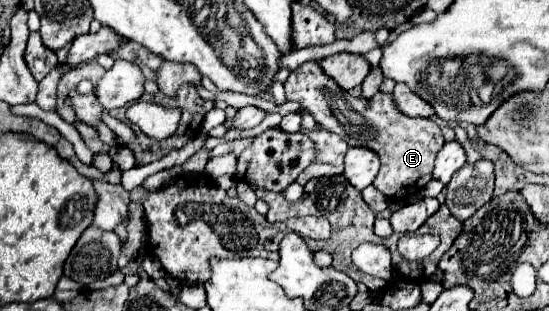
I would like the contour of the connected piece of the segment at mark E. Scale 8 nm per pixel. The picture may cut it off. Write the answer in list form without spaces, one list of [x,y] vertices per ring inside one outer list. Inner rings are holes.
[[[307,61],[293,69],[285,81],[287,101],[297,101],[305,111],[309,111],[315,121],[343,137],[349,145],[371,147],[381,157],[381,169],[373,185],[389,199],[400,199],[412,194],[413,188],[423,189],[433,177],[433,161],[443,147],[443,135],[437,123],[423,117],[409,117],[395,107],[391,93],[377,93],[371,99],[353,97],[343,91],[335,79],[331,79],[317,61]]]

